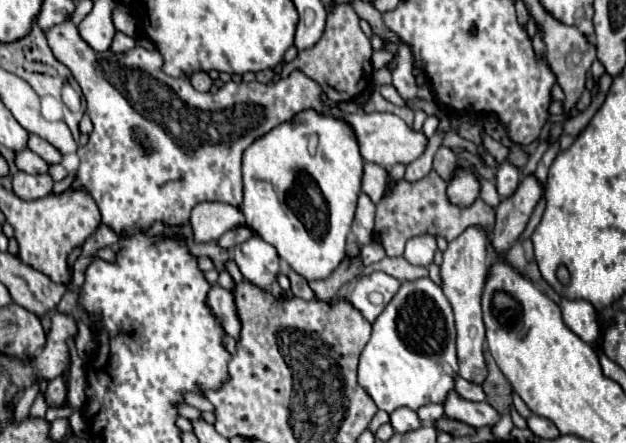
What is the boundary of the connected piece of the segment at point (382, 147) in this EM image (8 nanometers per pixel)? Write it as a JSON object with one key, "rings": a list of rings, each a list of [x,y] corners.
{"rings":[[[67,20],[67,22],[61,22],[59,26],[53,26],[51,30],[45,30],[45,36],[47,36],[47,44],[51,46],[51,52],[55,54],[55,58],[59,58],[59,62],[63,62],[71,74],[75,76],[75,80],[79,82],[81,90],[83,90],[83,96],[87,100],[87,114],[93,122],[93,132],[89,134],[89,142],[85,146],[79,146],[77,154],[79,154],[79,170],[77,170],[77,178],[73,182],[73,186],[77,188],[83,188],[87,190],[93,200],[97,202],[99,206],[99,212],[101,212],[101,218],[103,218],[103,224],[109,226],[119,238],[131,238],[131,234],[137,234],[137,232],[145,232],[151,224],[155,222],[163,222],[165,226],[171,226],[171,228],[179,228],[179,226],[185,226],[191,218],[191,210],[201,204],[201,202],[223,202],[223,204],[231,204],[231,206],[239,206],[243,202],[243,180],[241,180],[241,158],[243,158],[243,150],[247,150],[247,146],[251,146],[251,142],[255,142],[255,138],[263,138],[263,134],[267,134],[267,130],[273,130],[275,126],[283,124],[283,122],[289,122],[295,114],[299,114],[299,110],[319,110],[319,114],[327,114],[331,118],[339,118],[343,122],[347,122],[355,134],[355,140],[357,140],[357,146],[359,146],[359,152],[361,152],[361,158],[365,162],[371,162],[371,164],[377,164],[377,166],[385,166],[385,168],[391,168],[395,166],[397,162],[403,162],[403,164],[409,164],[413,162],[415,158],[419,158],[423,154],[423,150],[427,148],[427,138],[421,134],[421,132],[415,132],[411,130],[401,118],[393,116],[393,114],[365,114],[365,112],[359,112],[359,114],[349,114],[349,112],[343,112],[339,110],[337,106],[325,106],[323,100],[321,100],[321,86],[307,78],[303,72],[291,72],[287,78],[281,78],[277,80],[273,86],[269,84],[261,84],[257,80],[253,82],[227,82],[219,88],[219,94],[211,94],[211,92],[197,92],[189,82],[187,78],[171,78],[167,76],[163,70],[161,70],[161,64],[163,64],[163,58],[159,52],[155,50],[147,50],[147,48],[141,48],[141,46],[135,46],[133,50],[129,50],[127,54],[113,54],[111,50],[99,54],[95,50],[91,50],[79,36],[77,32],[77,26]]]}

